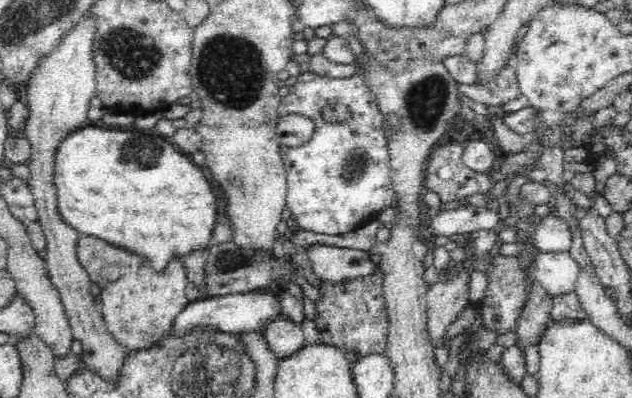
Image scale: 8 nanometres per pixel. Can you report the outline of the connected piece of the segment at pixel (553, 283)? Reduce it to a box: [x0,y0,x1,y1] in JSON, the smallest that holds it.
[533,252,579,298]

